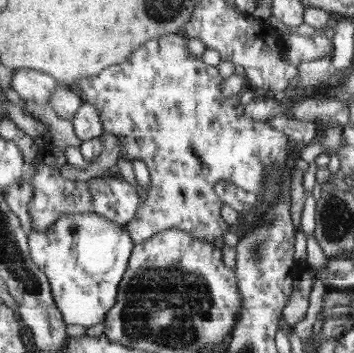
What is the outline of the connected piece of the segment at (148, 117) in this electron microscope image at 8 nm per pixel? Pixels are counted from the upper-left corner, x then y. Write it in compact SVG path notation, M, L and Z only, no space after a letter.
M183 32L151 40L124 64L107 68L101 75L82 79L72 87L80 93L84 103L101 112L104 131L119 138L122 157L132 163L136 159L143 161L151 175L148 198L141 200L136 217L125 225L136 245L166 229L182 229L206 243L214 243L222 239L226 231L233 231L224 219L227 203L216 194L218 183L230 182L258 195L266 195L268 181L274 181L280 187L291 179L288 135L267 122L246 116L240 93L224 95L224 77L218 67L204 63L202 55L192 55L187 40Z

